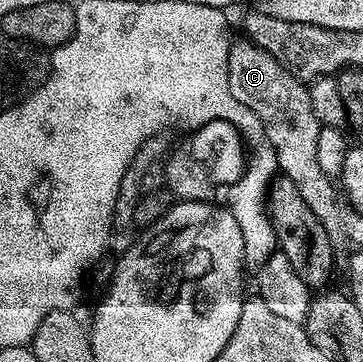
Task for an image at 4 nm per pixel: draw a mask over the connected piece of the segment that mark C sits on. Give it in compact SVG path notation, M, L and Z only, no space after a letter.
M247 39L233 40L229 44L228 82L230 95L244 105L258 122L263 136L272 144L279 172L298 187L299 194L328 234L336 235L339 229L341 232L342 197L337 182L326 176L322 167L318 167L318 135L322 126L314 115L314 107L310 107L308 85L274 55Z

